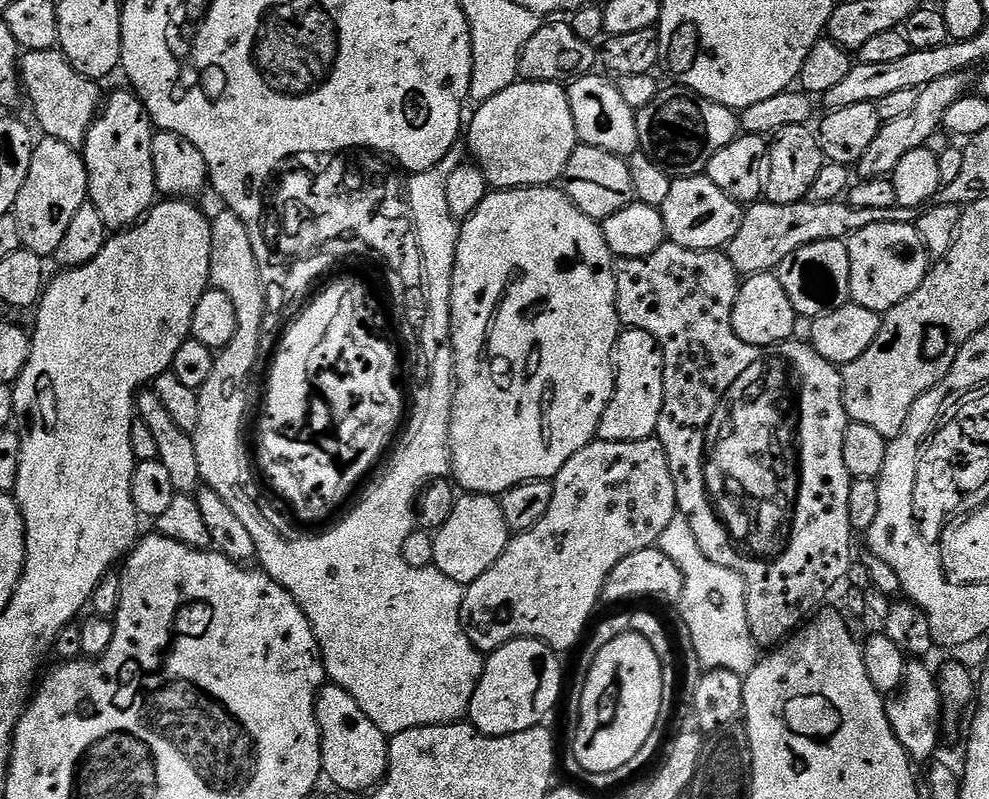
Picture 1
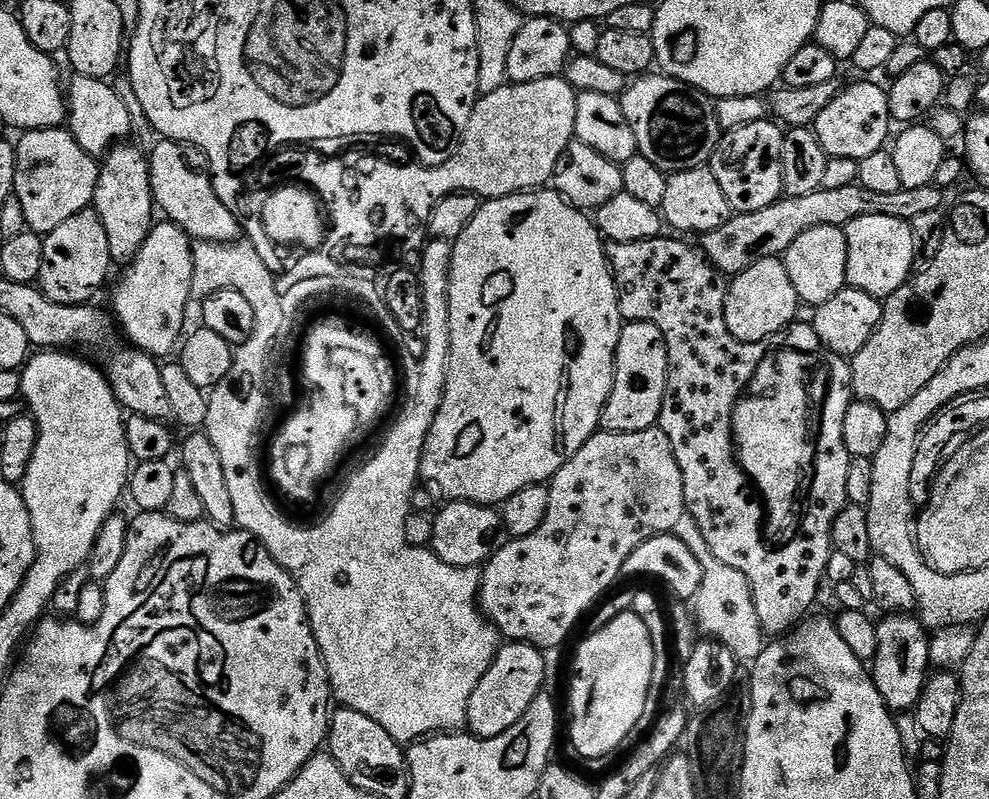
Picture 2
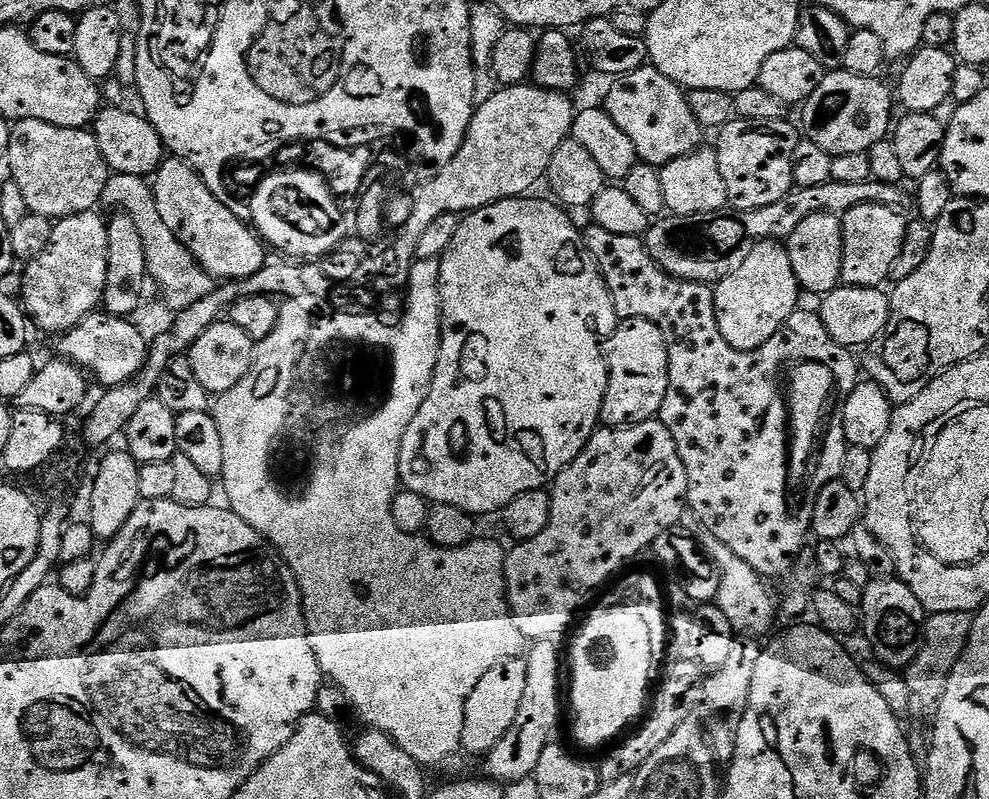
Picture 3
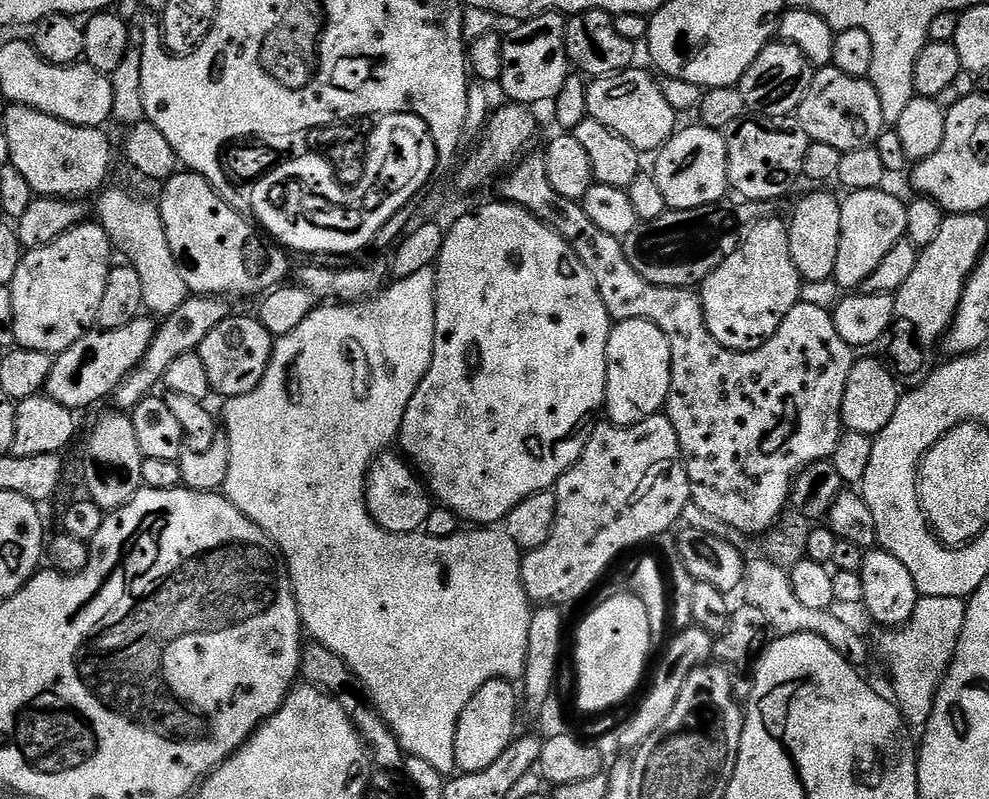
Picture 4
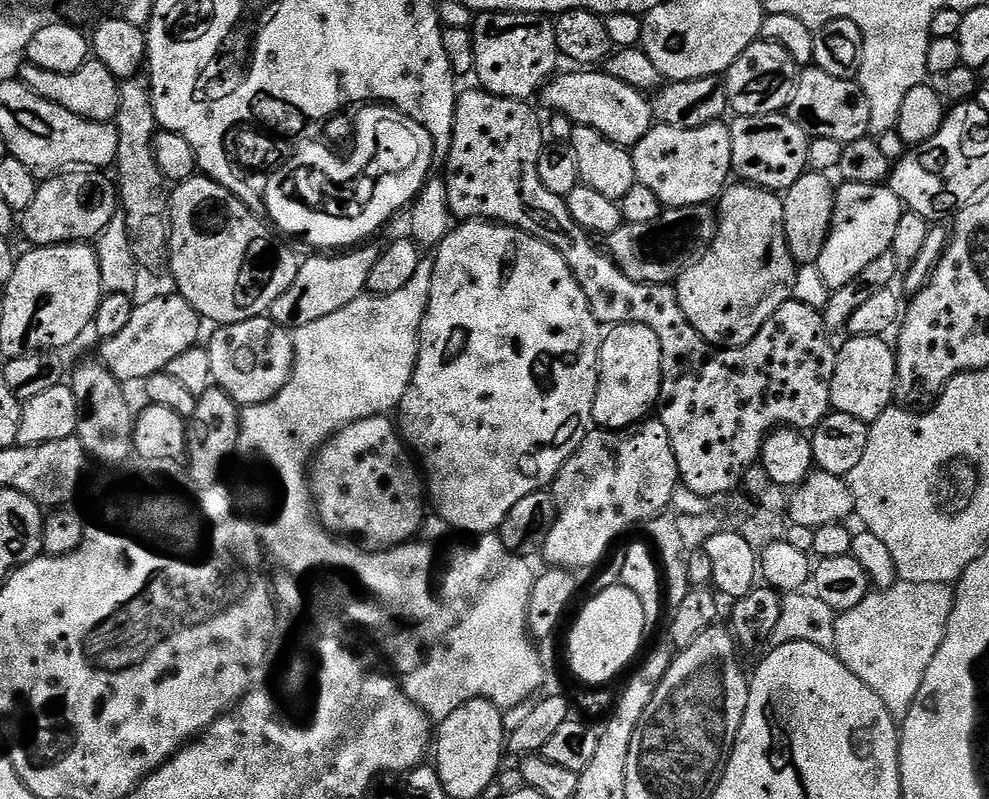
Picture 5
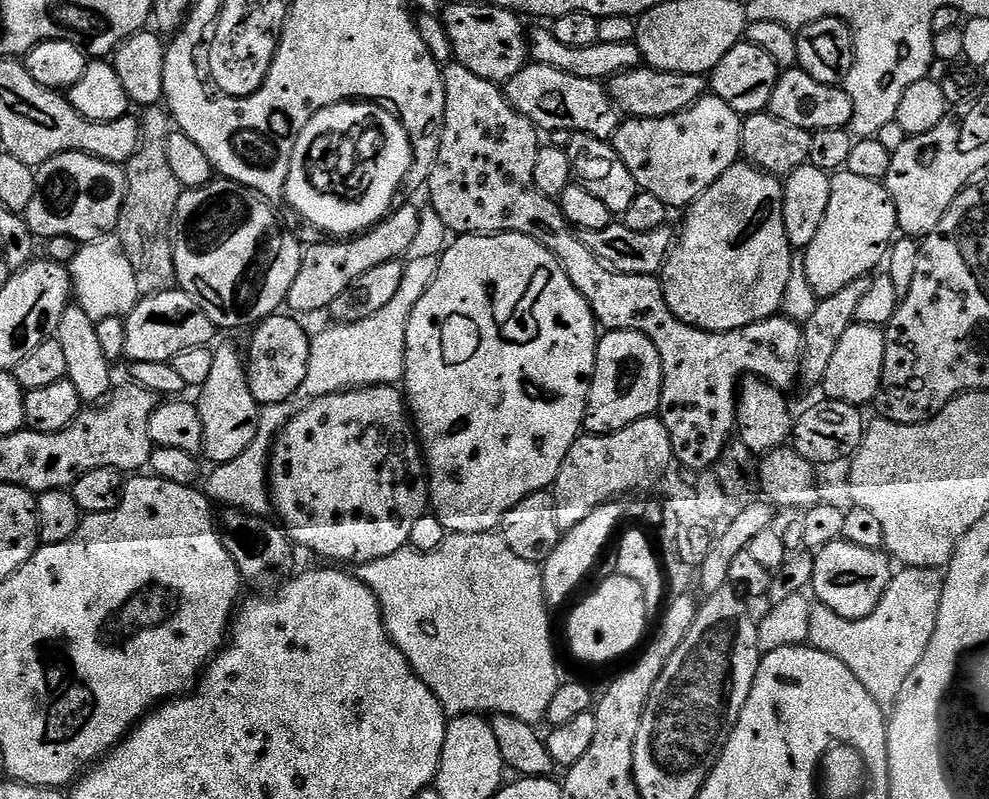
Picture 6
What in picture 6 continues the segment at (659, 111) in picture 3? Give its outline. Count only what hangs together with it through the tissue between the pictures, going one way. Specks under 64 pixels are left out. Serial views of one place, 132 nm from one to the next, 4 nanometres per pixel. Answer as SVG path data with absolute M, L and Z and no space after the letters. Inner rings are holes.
M529 62L503 85L502 91L518 114L530 118L537 129L548 134L566 130L608 142L622 123L622 113L608 97L607 87L601 81L574 78L574 74L562 74L554 66Z

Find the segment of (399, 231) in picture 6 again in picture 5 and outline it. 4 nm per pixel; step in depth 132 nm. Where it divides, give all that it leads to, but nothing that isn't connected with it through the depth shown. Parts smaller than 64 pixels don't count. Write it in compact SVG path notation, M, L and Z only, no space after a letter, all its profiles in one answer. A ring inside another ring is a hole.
M356 246L339 254L314 254L309 260L300 260L300 269L290 282L290 290L274 302L270 313L272 320L289 330L302 326L310 326L310 322L318 322L318 318L326 318L326 314L334 314L334 310L342 310L342 306L350 306L362 295L365 295L370 278L370 270L374 270L376 259L381 249Z

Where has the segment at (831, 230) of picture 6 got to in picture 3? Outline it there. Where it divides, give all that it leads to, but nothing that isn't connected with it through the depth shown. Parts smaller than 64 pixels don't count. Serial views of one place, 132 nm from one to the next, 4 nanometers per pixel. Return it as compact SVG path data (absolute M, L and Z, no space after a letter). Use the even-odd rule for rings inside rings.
M863 204L854 206L854 210L845 212L840 225L842 226L842 238L844 239L844 249L842 250L842 274L841 281L849 288L879 288L892 275L894 262L902 254L902 242L906 234L905 217L900 217L901 213L895 208L887 208L881 204Z

